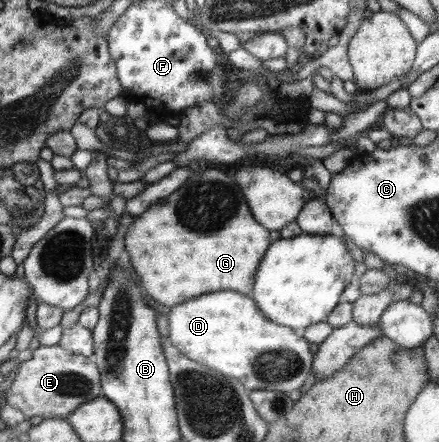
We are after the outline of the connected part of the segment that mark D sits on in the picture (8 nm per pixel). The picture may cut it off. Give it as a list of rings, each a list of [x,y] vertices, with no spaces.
[[[214,291],[170,307],[168,327],[172,345],[203,367],[238,379],[246,389],[282,392],[298,389],[310,375],[315,356],[308,340],[301,332],[266,319],[250,297],[236,291]]]

